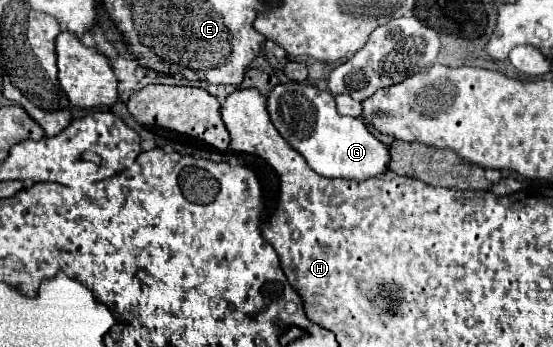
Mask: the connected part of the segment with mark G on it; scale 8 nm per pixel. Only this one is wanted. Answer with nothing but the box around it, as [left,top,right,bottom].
[268,83,390,179]

